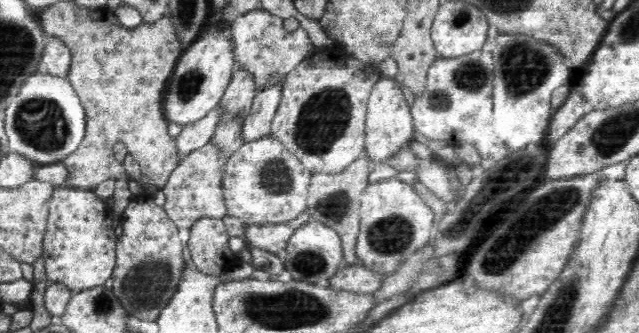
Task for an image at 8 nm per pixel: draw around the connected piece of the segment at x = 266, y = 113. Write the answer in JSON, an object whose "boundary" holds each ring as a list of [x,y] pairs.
{"boundary":[[[279,81],[257,92],[249,116],[245,118],[243,124],[241,137],[244,144],[272,135],[271,124],[281,102],[281,88],[282,83]]]}

